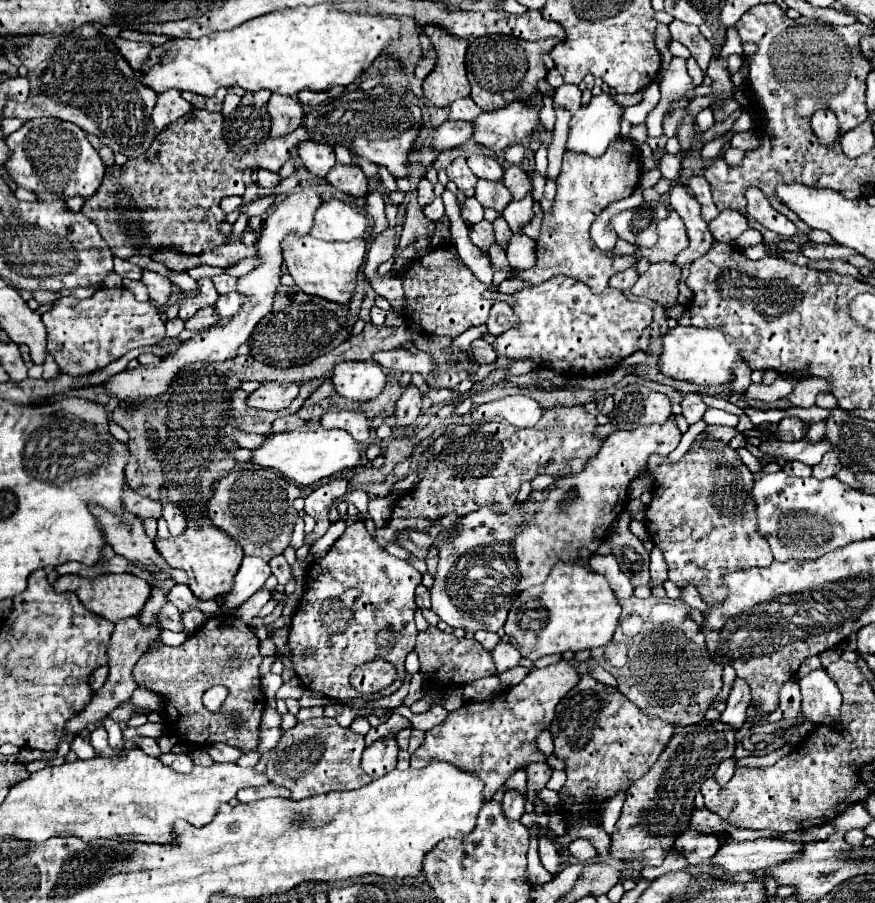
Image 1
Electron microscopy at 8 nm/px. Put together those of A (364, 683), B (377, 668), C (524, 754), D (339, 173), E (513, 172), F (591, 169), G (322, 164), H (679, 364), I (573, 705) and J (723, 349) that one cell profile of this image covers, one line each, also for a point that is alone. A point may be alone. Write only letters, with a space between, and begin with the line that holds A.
A B
C
D
E
F
G
H J
I

